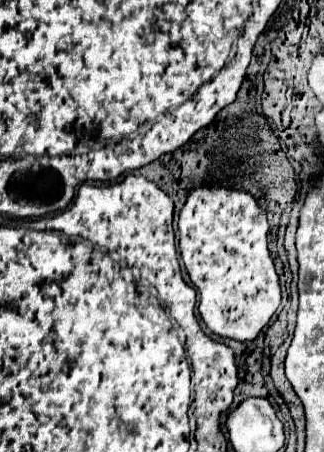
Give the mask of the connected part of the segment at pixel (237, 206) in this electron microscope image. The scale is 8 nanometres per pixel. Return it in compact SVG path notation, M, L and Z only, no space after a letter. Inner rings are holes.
M196 187L188 193L186 205L180 211L178 229L180 255L198 291L198 311L204 325L220 337L228 337L234 341L252 341L280 305L280 283L274 269L274 261L268 251L266 213L258 207L256 199L250 193Z

